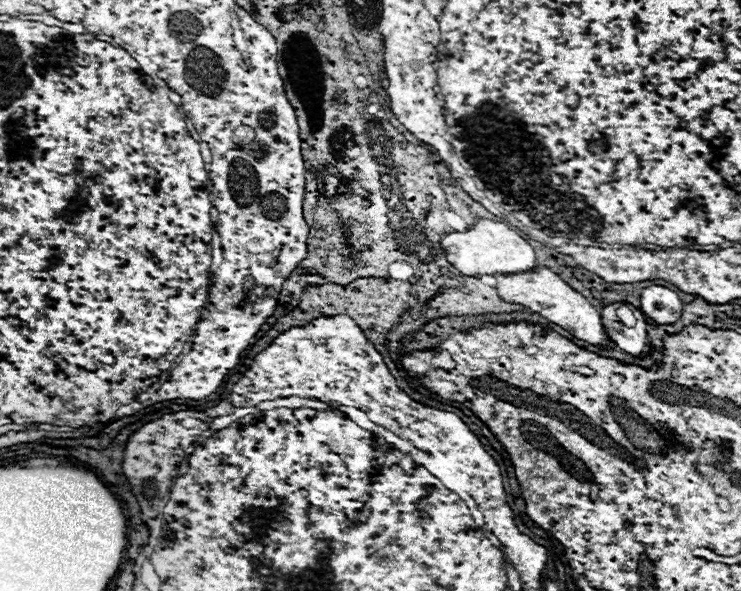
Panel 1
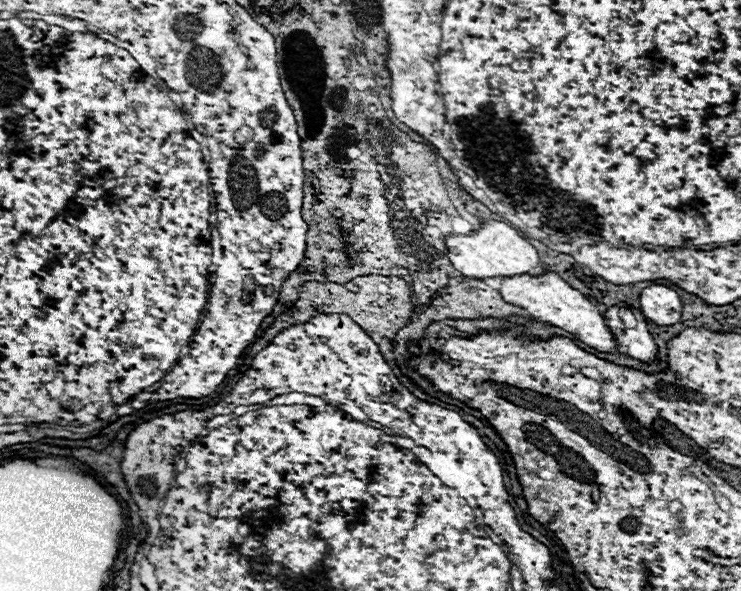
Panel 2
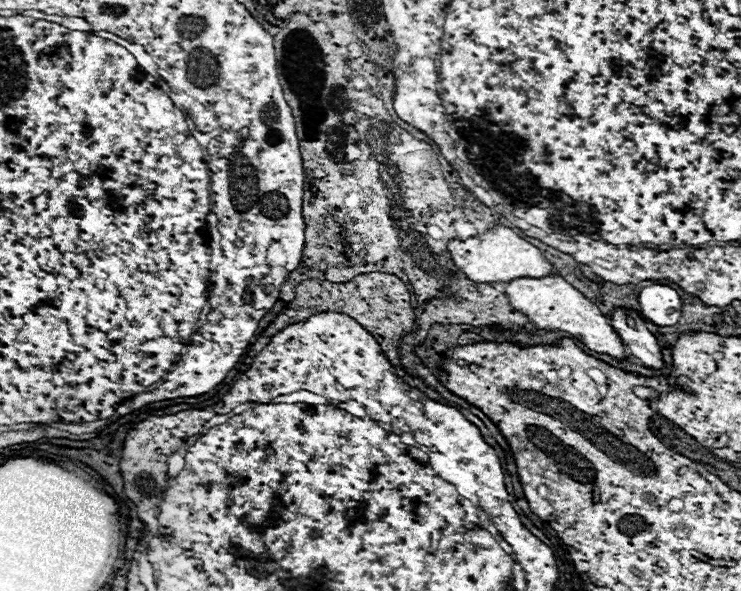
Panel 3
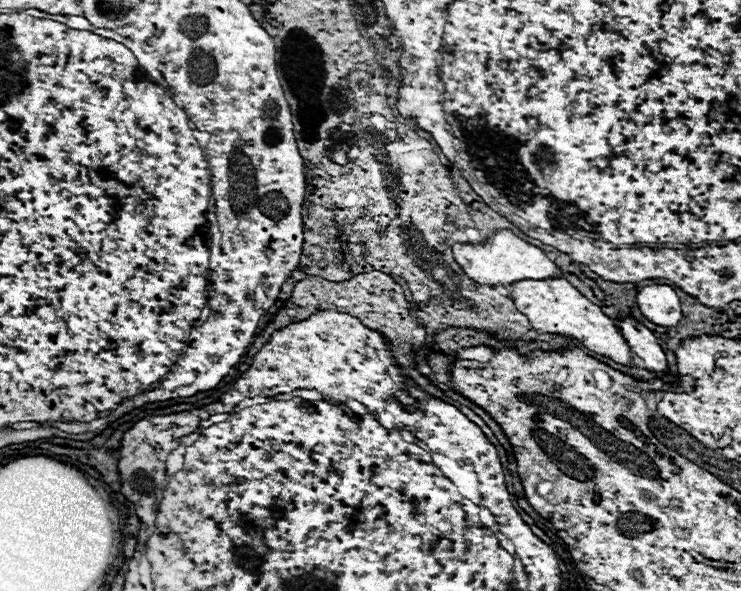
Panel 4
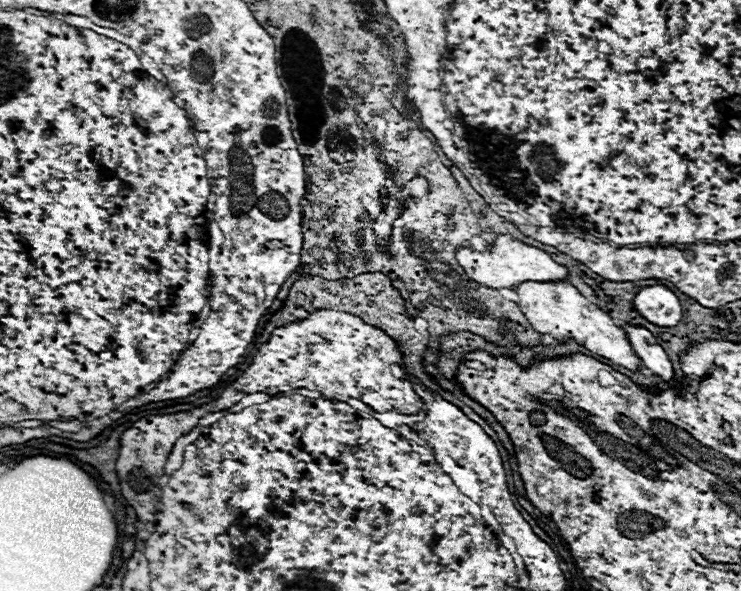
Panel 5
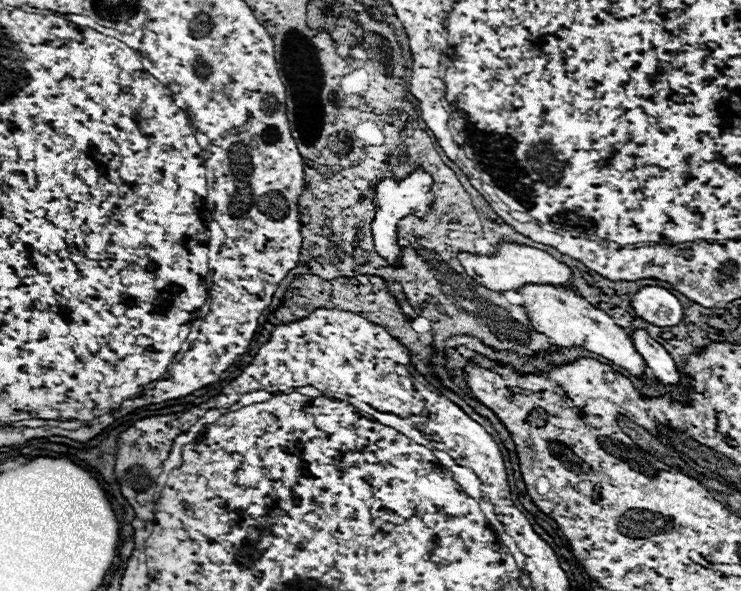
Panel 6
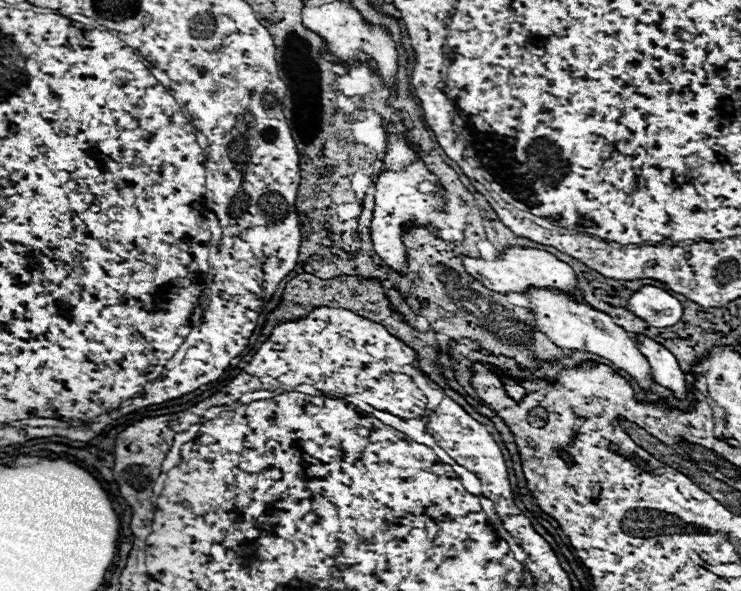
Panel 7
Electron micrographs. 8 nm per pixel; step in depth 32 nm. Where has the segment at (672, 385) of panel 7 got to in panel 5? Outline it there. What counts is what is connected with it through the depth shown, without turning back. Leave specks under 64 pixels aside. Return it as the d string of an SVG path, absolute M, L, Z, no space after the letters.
M626 324L624 332L626 332L626 338L628 338L632 350L642 358L644 368L652 370L656 376L662 376L662 380L666 380L666 382L674 378L672 362L668 360L668 354L664 352L664 348L650 334L650 330L646 330L644 326Z

